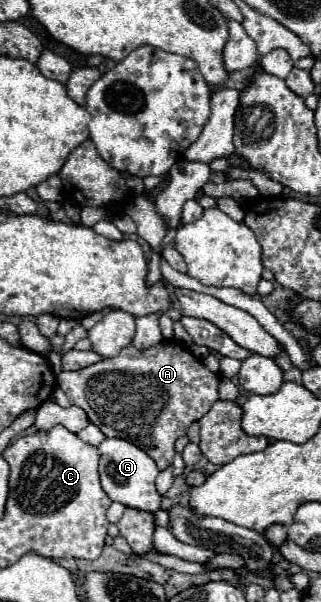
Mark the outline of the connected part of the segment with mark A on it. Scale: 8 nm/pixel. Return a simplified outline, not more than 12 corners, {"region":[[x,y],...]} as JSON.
{"region":[[171,341],[59,375],[107,437],[161,471],[219,399]]}

